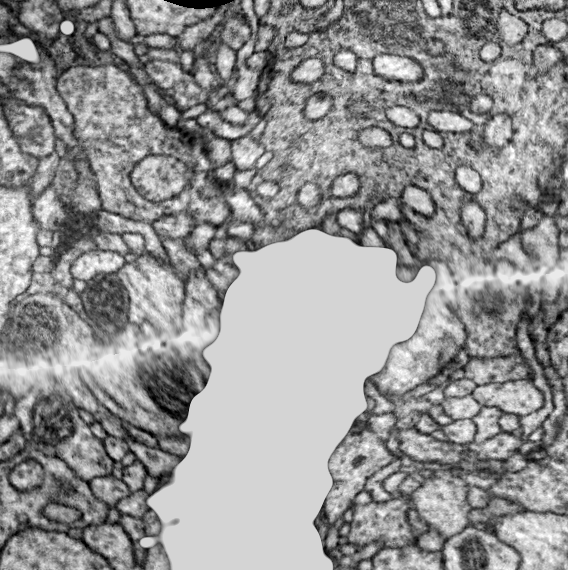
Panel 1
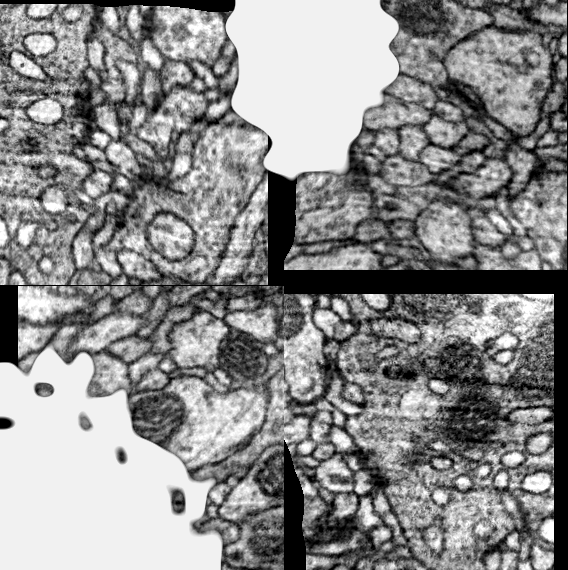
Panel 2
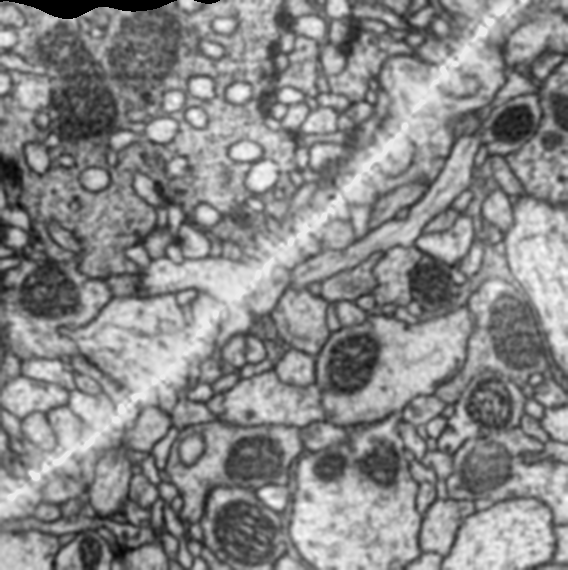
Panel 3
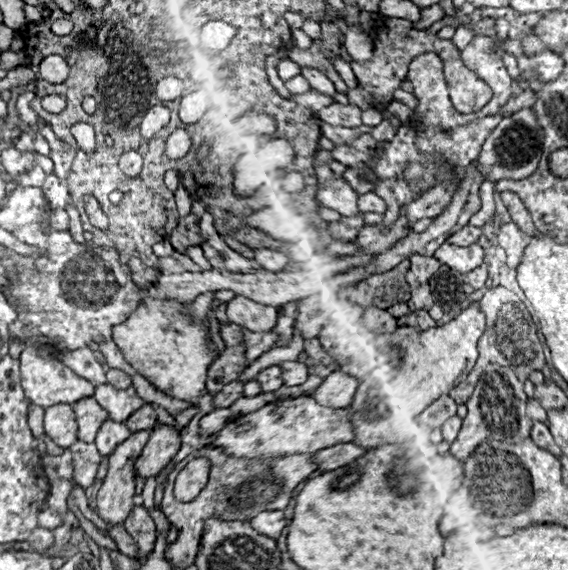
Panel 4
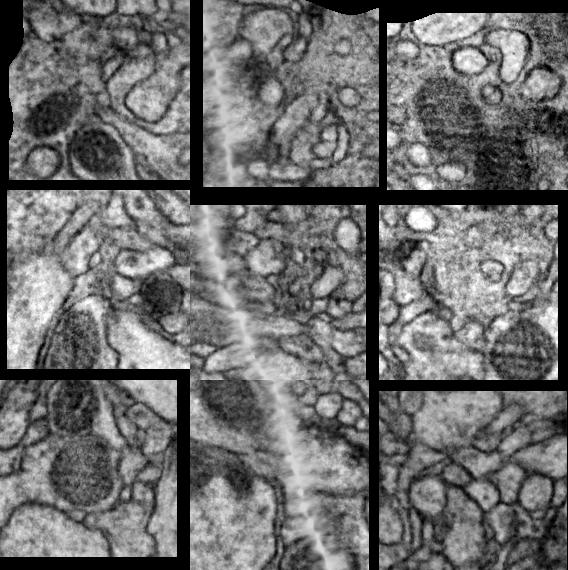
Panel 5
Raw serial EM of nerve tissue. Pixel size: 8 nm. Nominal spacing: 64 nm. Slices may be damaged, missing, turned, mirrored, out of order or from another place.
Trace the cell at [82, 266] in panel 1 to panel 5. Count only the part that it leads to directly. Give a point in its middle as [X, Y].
[136, 264]

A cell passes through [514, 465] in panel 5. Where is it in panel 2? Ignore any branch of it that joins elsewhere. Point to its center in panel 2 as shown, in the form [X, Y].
[414, 140]

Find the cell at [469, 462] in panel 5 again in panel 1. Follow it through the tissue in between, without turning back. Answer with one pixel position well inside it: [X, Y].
[460, 408]

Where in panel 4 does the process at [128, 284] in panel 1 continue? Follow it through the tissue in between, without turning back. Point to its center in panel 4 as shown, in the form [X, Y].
[422, 269]

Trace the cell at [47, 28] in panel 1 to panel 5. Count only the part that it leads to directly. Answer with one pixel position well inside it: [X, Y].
[97, 0]

